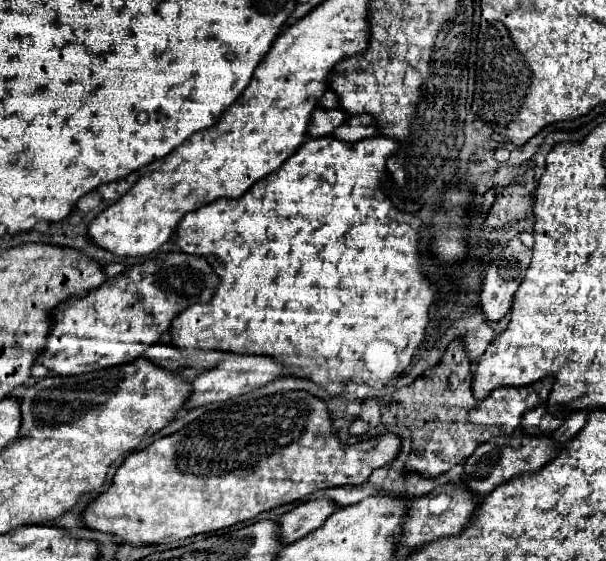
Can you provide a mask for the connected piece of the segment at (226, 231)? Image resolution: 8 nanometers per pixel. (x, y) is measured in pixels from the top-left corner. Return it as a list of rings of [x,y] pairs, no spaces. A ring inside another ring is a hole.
[[[331,135],[327,137],[315,137],[307,139],[285,165],[267,179],[257,181],[243,197],[239,199],[217,199],[193,213],[187,213],[181,219],[181,225],[177,227],[177,245],[183,253],[191,255],[205,255],[213,269],[217,269],[221,277],[221,285],[217,287],[217,293],[213,299],[205,305],[191,305],[181,315],[173,319],[171,335],[173,345],[177,347],[199,347],[199,349],[223,349],[223,351],[235,351],[235,353],[263,353],[273,355],[277,361],[283,361],[283,365],[289,367],[289,375],[307,377],[319,385],[323,385],[329,393],[339,395],[343,383],[347,381],[377,381],[377,383],[391,383],[393,377],[403,373],[407,365],[411,363],[415,349],[425,337],[425,327],[429,323],[429,309],[435,303],[437,285],[427,279],[421,265],[421,251],[419,251],[419,231],[421,231],[421,219],[415,213],[407,213],[397,209],[397,205],[391,199],[391,193],[397,193],[399,189],[393,185],[393,179],[389,171],[385,169],[385,161],[397,153],[397,141],[385,135],[361,139],[357,143],[347,143],[341,139],[335,139]],[[401,219],[407,219],[407,225],[399,225]]]

